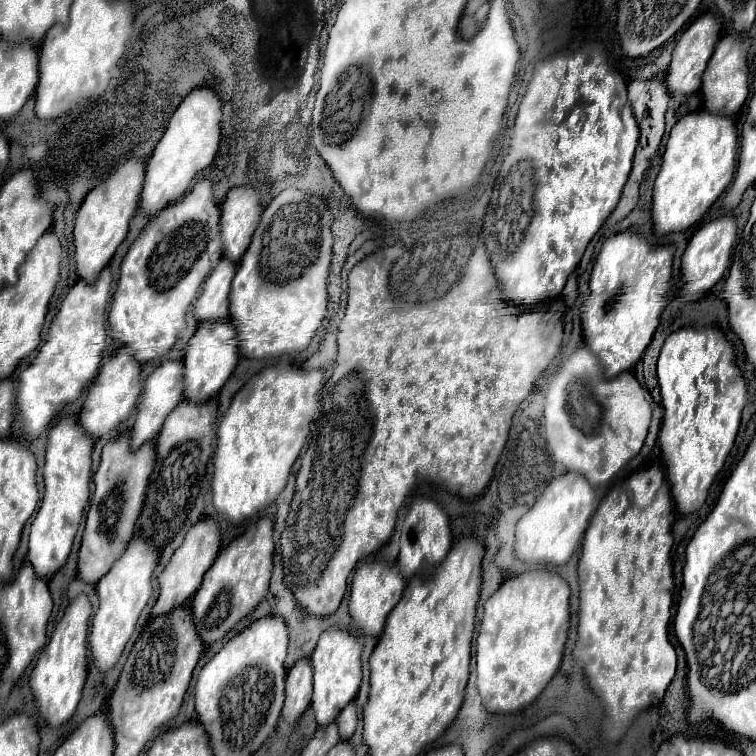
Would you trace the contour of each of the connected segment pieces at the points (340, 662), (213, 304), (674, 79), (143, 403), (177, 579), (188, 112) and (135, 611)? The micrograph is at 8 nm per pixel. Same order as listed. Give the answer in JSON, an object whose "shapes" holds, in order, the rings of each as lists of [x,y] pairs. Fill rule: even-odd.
{"shapes":[[[[330,627],[326,629],[318,645],[310,657],[310,663],[314,667],[314,695],[312,695],[312,709],[316,715],[318,725],[326,727],[332,723],[338,713],[356,697],[362,681],[362,641],[348,633],[346,629],[336,629]]],[[[220,259],[194,303],[194,317],[198,321],[218,321],[228,317],[228,293],[234,275],[236,265],[230,259]]],[[[706,13],[702,17],[698,17],[696,21],[692,21],[692,25],[682,33],[682,37],[678,39],[674,53],[672,53],[672,63],[668,67],[668,75],[666,75],[666,85],[672,93],[680,93],[680,95],[692,95],[700,89],[702,85],[702,75],[708,67],[708,61],[714,53],[714,47],[720,39],[720,31],[722,31],[722,23],[712,15]]],[[[162,361],[160,367],[154,369],[154,373],[146,379],[144,391],[140,397],[138,413],[136,413],[136,423],[132,427],[132,449],[140,447],[146,441],[154,441],[156,435],[160,433],[160,427],[172,407],[176,407],[184,399],[184,365],[182,361]]],[[[200,519],[196,525],[192,525],[186,533],[184,543],[176,549],[176,553],[172,555],[164,573],[160,573],[160,577],[158,577],[160,595],[158,595],[156,605],[152,607],[152,617],[164,615],[176,607],[182,607],[186,601],[190,601],[192,595],[198,591],[204,573],[214,563],[218,551],[220,551],[220,531],[218,531],[216,521],[214,519]]],[[[198,87],[190,91],[186,99],[178,105],[146,165],[146,183],[140,195],[140,209],[146,215],[156,215],[170,203],[178,201],[190,187],[196,173],[212,165],[222,139],[220,117],[222,101],[210,87]]],[[[136,535],[130,543],[124,555],[112,565],[112,569],[98,581],[96,591],[100,599],[98,613],[92,619],[90,627],[90,649],[96,661],[96,667],[100,671],[108,671],[116,665],[120,659],[134,625],[146,607],[150,595],[152,595],[152,573],[158,567],[160,551],[158,545],[152,539],[146,539],[144,535]]]]}

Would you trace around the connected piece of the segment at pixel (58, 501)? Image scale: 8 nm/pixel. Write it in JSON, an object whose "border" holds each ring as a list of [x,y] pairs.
{"border":[[[76,417],[58,419],[48,433],[46,465],[44,465],[44,497],[42,505],[32,521],[28,561],[32,563],[36,575],[50,579],[68,559],[72,541],[80,527],[84,507],[90,497],[90,467],[92,467],[92,447],[94,439],[80,427]]]}

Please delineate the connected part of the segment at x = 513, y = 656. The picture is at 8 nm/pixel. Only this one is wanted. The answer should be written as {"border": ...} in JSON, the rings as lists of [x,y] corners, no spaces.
{"border":[[[526,571],[506,579],[500,589],[484,603],[484,617],[476,641],[476,685],[486,711],[512,713],[530,705],[554,677],[560,667],[568,627],[570,627],[570,589],[568,583],[552,571]]]}

